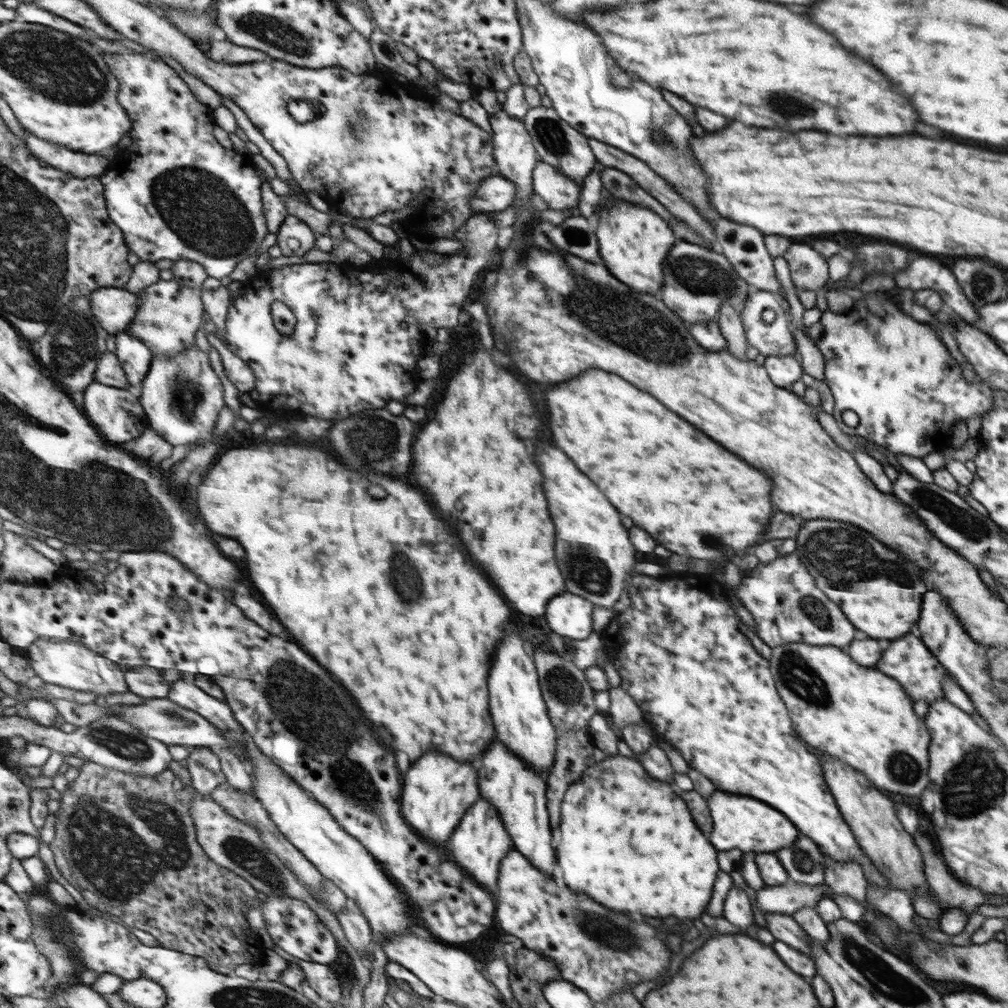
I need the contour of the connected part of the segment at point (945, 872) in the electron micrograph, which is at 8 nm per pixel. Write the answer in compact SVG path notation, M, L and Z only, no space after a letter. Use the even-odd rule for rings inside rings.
M918 836L918 846L922 846L922 854L926 854L926 878L930 878L930 886L942 894L946 908L962 907L974 912L981 904L988 902L979 888L958 883L960 881L950 873L940 856L936 856L934 845L927 837Z

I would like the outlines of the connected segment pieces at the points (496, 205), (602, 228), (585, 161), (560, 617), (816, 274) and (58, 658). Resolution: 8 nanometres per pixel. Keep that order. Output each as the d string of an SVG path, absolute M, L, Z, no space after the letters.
M502 175L489 176L481 188L470 198L470 206L477 212L503 211L512 205L516 196L516 185Z
M615 199L615 204L604 208L600 207L597 240L600 242L600 256L604 265L626 286L634 288L642 294L659 295L658 290L664 284L664 269L662 262L668 256L670 248L674 246L674 234L666 226L664 218L656 211L646 206L634 206L637 203L626 202L626 200Z
M542 106L530 107L522 121L528 128L529 135L533 138L533 143L537 147L537 154L542 161L560 169L564 175L574 179L576 183L582 184L584 178L590 174L597 163L597 157L593 153L591 140L586 135L582 135L575 127L571 127L568 122L562 120L552 107Z
M566 591L548 604L546 620L554 637L584 640L592 635L594 605L588 599Z
M792 244L783 257L788 262L792 282L799 290L817 291L830 280L827 258L810 246Z
M42 638L22 653L28 656L37 675L46 683L54 683L64 688L82 690L82 692L94 692L98 696L126 694L126 691L131 690L125 675L127 669L114 662L113 659L106 658L106 655L90 650L90 647L82 642Z

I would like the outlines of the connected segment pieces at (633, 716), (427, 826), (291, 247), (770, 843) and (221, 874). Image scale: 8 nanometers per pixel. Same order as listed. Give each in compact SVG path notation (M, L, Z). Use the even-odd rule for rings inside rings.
M609 687L610 708L608 713L620 729L634 723L644 723L643 712L629 692L622 687Z
M438 752L424 754L412 768L406 772L406 790L402 792L402 806L406 819L410 825L422 834L423 838L430 838L435 846L444 847L452 832L458 827L462 816L473 808L480 800L480 778L472 764L456 762L454 758Z
M291 214L278 234L278 244L286 256L304 256L318 247L318 237L308 223Z
M716 790L708 798L708 808L714 818L714 830L710 842L714 842L718 850L738 848L743 853L774 853L784 846L793 846L794 838L801 834L786 815L756 798L736 796L736 794Z
M86 762L80 770L75 781L69 784L69 789L63 792L61 808L56 814L57 840L50 846L57 860L57 866L65 878L71 882L83 895L85 900L100 911L110 913L114 920L117 916L130 927L136 927L150 932L166 949L192 954L209 960L209 965L222 974L234 975L234 970L242 964L258 965L263 967L269 959L269 950L260 945L258 932L248 922L250 902L260 896L260 892L241 875L230 868L218 864L206 853L204 847L198 840L197 823L193 816L194 791L185 787L181 791L174 788L174 780L177 775L168 769L166 772L156 776L134 775L132 773L106 767L98 762Z

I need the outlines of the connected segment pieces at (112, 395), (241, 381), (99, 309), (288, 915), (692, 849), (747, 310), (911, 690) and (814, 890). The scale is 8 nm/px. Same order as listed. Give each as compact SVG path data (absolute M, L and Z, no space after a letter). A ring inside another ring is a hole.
M96 380L90 384L86 390L84 399L84 408L88 410L87 414L92 421L98 424L98 429L108 438L110 442L130 442L134 438L140 438L151 427L151 420L144 404L142 403L140 393L128 388L116 388Z
M206 333L206 338L211 346L214 346L223 358L225 371L233 384L241 393L250 392L258 388L258 375L244 358L229 350L222 336L216 333Z
M125 288L98 289L90 300L100 323L114 336L130 329L141 309L141 295Z
M268 897L261 905L266 927L275 945L286 950L295 960L318 962L319 964L334 964L340 954L340 945L334 932L322 922L322 918L308 906L304 900L298 898Z
M616 754L590 764L574 786L566 789L565 798L561 804L562 844L556 856L566 886L582 890L618 912L640 912L654 918L698 918L702 914L718 872L716 848L696 828L686 802L674 794L670 784L650 778L633 758Z
M768 291L750 293L744 306L740 316L750 346L766 357L793 354L799 358L789 315L784 313L784 307L776 294ZM766 310L776 314L772 322L762 318Z
M908 634L906 638L898 638L894 642L890 642L890 646L884 650L882 660L878 662L878 670L882 670L884 674L890 674L890 678L898 678L898 682L902 682L902 688L906 690L910 698L914 698L914 702L922 699L928 704L944 697L942 692L942 681L944 679L952 679L954 676L940 662L937 656L930 654L929 648L922 644L920 638Z
M789 881L784 886L766 886L756 892L756 908L770 914L793 915L798 908L814 907L824 895L830 895L832 888L822 885L808 885ZM830 889L831 893L827 892Z

